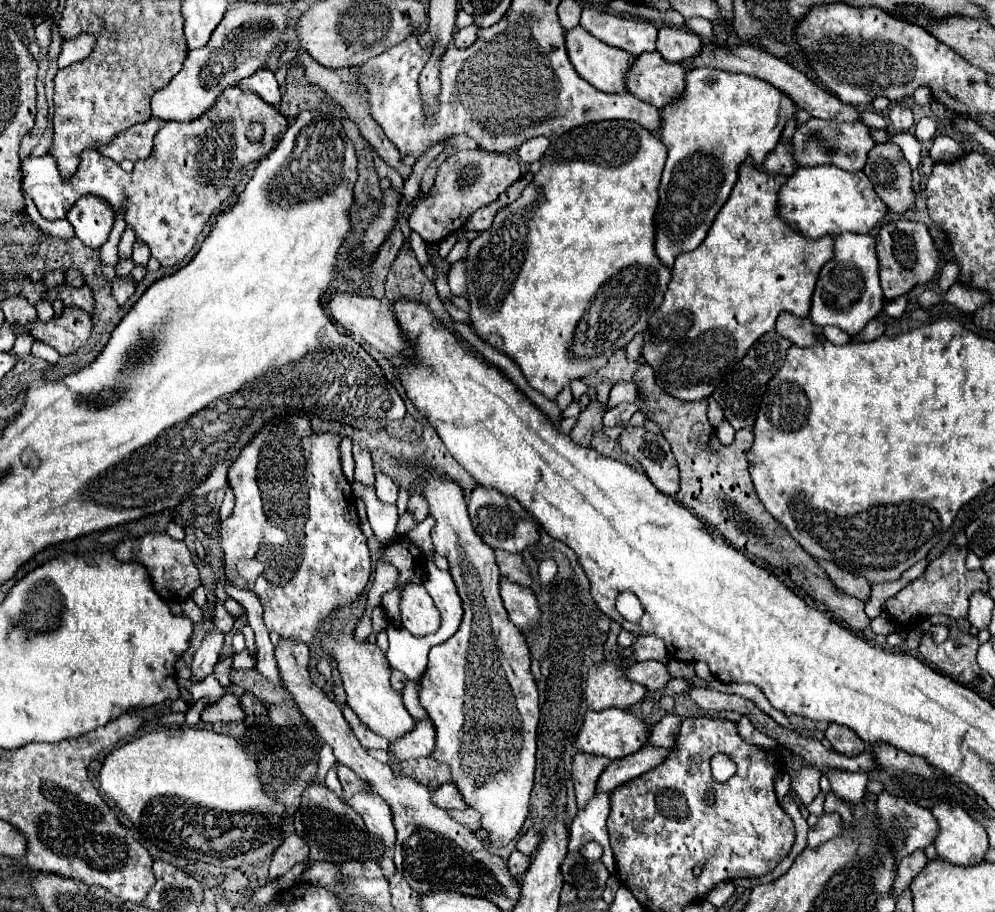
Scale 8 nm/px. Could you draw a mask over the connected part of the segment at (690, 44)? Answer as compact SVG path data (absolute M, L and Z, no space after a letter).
M665 26L659 30L657 38L657 52L667 62L683 62L693 56L697 56L703 48L703 42L697 34L685 30L685 28L673 28Z

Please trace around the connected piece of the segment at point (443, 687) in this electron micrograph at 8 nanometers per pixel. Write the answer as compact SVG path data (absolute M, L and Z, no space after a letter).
M425 468L421 482L421 494L429 504L429 516L435 518L431 540L435 552L449 560L449 572L463 600L465 616L453 638L431 648L427 672L421 678L419 700L435 726L435 748L431 756L449 766L451 780L459 788L465 804L481 814L481 830L487 832L487 840L493 846L505 846L519 836L523 822L529 816L529 792L533 788L535 774L535 736L539 724L539 700L533 674L529 670L531 656L523 634L507 618L499 596L499 568L495 564L495 552L473 530L463 488L449 476L437 474L433 468Z

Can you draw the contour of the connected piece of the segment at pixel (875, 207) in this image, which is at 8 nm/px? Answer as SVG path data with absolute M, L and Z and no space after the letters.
M799 166L779 190L777 212L781 214L781 220L801 236L817 240L841 232L867 234L887 214L887 208L863 172L845 172L837 166Z

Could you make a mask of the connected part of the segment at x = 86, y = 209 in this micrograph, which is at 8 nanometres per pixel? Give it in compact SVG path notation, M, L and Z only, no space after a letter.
M81 196L67 212L75 236L89 248L101 248L115 222L115 210L101 196Z

